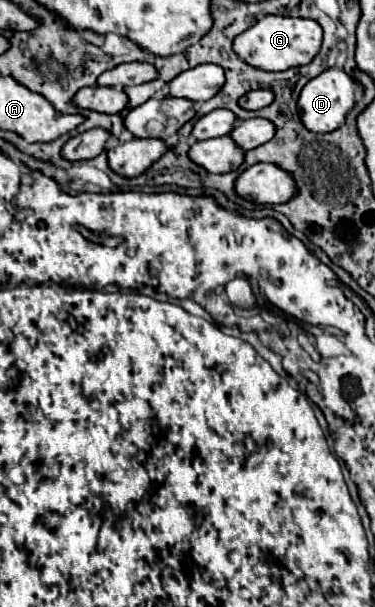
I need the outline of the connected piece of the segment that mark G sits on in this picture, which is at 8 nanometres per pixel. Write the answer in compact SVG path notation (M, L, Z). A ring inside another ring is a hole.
M265 16L255 26L245 30L233 40L233 50L247 64L261 70L287 70L293 66L309 64L321 48L321 26L309 18Z

